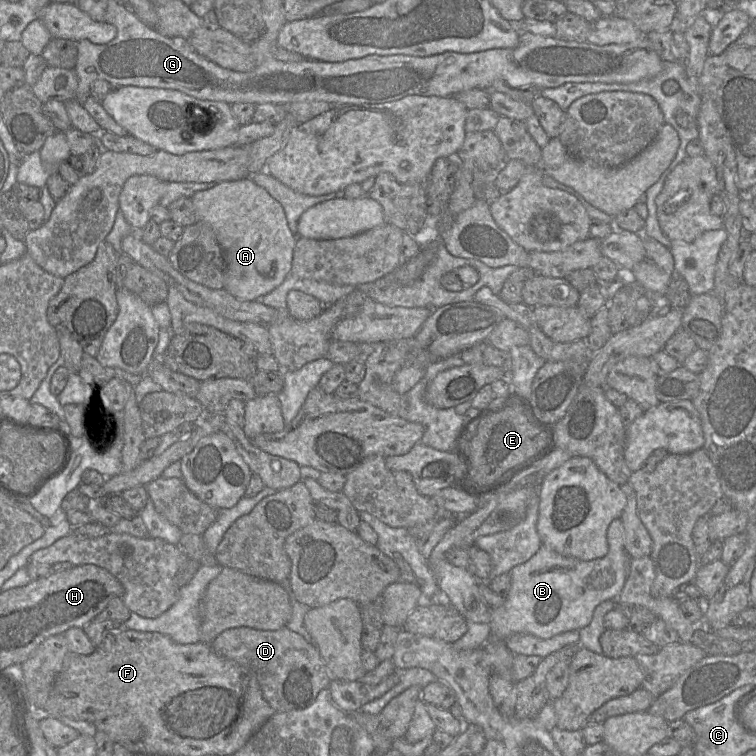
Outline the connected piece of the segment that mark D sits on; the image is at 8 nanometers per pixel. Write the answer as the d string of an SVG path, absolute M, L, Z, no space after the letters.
M286 626L279 630L250 627L229 628L211 643L213 651L250 670L257 678L264 699L275 712L286 712L310 706L318 693L334 679L313 643Z

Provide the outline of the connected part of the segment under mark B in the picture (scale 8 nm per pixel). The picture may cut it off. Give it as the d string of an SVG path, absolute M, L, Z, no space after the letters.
M614 519L607 530L608 553L594 560L583 561L565 557L542 544L539 550L525 563L512 568L511 588L502 606L492 609L490 639L482 647L483 665L491 672L509 676L514 654L507 648L505 640L514 634L531 634L541 639L548 639L557 634L580 630L590 624L595 608L603 601L616 600L627 578L627 567L631 560L624 548L624 528L621 520Z

